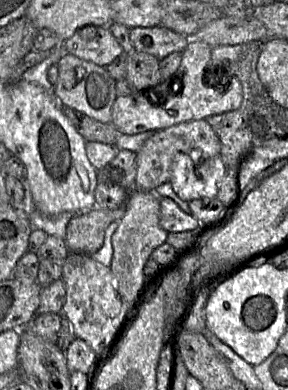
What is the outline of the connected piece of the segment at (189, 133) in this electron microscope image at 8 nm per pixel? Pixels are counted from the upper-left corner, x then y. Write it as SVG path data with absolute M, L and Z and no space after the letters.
M205 119L192 120L156 131L148 138L136 153L136 177L134 189L143 192L154 192L159 185L169 182L171 164L179 153L190 155L195 164L220 154L221 143Z

